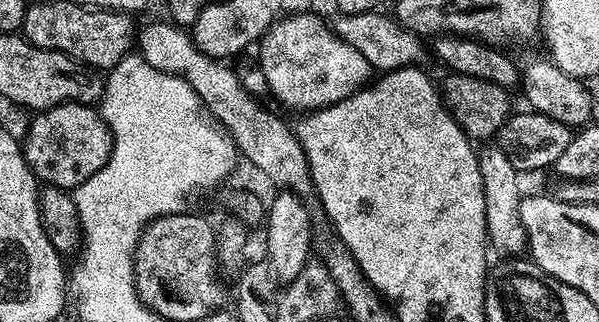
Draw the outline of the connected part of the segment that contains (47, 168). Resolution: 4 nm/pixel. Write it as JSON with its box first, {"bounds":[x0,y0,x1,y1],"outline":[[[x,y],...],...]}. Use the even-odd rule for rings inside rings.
{"bounds":[22,103,112,191],"outline":[[[63,103],[32,119],[22,146],[33,174],[45,184],[72,191],[105,167],[112,152],[112,132],[95,106]]]}

